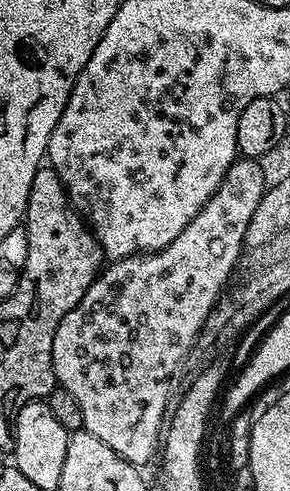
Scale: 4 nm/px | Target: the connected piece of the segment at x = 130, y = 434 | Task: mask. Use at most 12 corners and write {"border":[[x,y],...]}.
{"border":[[233,160],[156,253],[54,331],[83,432],[144,467],[237,268],[263,164]]}

